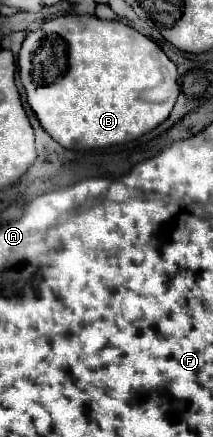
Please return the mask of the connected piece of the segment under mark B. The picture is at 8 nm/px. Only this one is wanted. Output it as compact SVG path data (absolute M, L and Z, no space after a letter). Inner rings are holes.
M59 16L45 22L41 30L27 34L17 62L27 102L41 128L67 150L83 152L133 142L165 122L179 96L177 68L153 40L121 22L107 22L95 16ZM43 56L59 56L59 60L67 64L51 84L39 84L39 80L35 80L35 60L43 60Z

